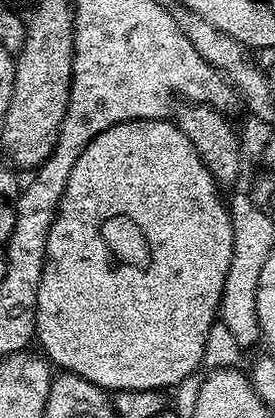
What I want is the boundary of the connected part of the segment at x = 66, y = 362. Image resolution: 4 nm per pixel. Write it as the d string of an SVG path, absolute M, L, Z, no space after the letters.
M136 119L115 125L95 137L79 153L75 169L67 177L67 189L61 198L55 221L47 237L42 279L38 285L37 304L34 309L35 339L41 342L44 358L62 372L78 375L110 393L131 389L165 391L176 388L178 383L202 366L204 342L208 330L218 318L223 297L223 281L231 269L233 252L233 226L229 220L226 200L217 183L207 173L195 145L177 127L176 122L164 119Z

